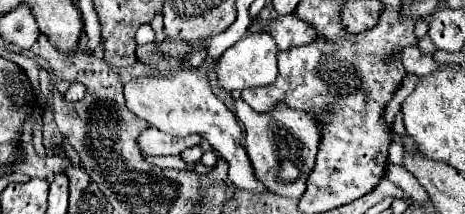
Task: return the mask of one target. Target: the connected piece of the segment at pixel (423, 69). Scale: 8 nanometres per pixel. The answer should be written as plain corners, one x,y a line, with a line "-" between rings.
407,46
403,48
399,54
399,62
405,66
407,74
415,74
415,76
425,76
437,68
445,68
441,64
437,64
431,56
421,54
421,50
417,46

